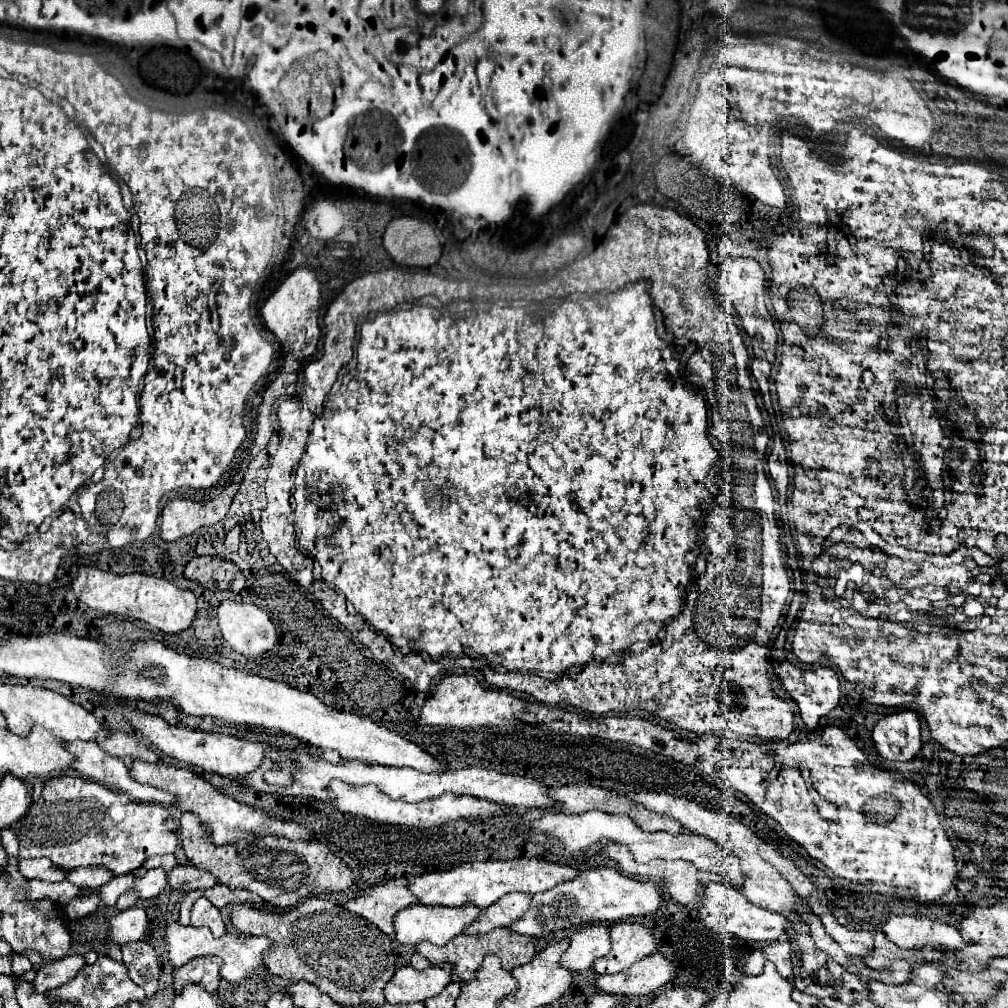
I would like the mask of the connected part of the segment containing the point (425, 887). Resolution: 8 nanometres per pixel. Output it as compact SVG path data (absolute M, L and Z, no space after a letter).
M537 857L531 859L511 859L511 861L487 861L487 863L465 863L449 871L437 871L429 875L415 875L407 877L407 885L411 893L425 905L447 905L447 907L461 907L465 903L473 903L479 909L489 907L499 897L511 891L521 893L539 893L555 887L561 881L569 881L577 875L577 871L569 865L557 865L551 861L543 861Z

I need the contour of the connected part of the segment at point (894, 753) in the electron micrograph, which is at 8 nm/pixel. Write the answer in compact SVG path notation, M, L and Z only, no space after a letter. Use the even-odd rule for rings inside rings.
M911 709L887 715L873 727L873 743L883 759L889 761L913 759L921 749L919 715Z

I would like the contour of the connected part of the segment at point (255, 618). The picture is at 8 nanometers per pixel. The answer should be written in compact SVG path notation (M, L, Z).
M227 599L217 611L221 635L239 655L259 655L277 643L277 627L257 605Z

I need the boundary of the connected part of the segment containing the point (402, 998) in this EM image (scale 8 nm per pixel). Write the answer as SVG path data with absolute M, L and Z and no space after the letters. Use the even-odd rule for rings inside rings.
M407 965L395 971L391 981L385 985L383 993L387 1003L391 1005L417 1003L439 995L449 981L451 981L449 965L441 967L431 965L423 971L417 971L411 965Z

